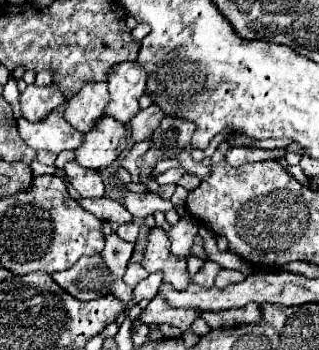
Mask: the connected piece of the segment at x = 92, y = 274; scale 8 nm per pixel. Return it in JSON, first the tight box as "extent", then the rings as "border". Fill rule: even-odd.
{"extent":[52,254,114,300],"border":[[[100,254],[80,258],[72,268],[52,274],[52,278],[78,300],[94,300],[98,296],[108,296],[110,284],[114,282],[110,268]]]}

